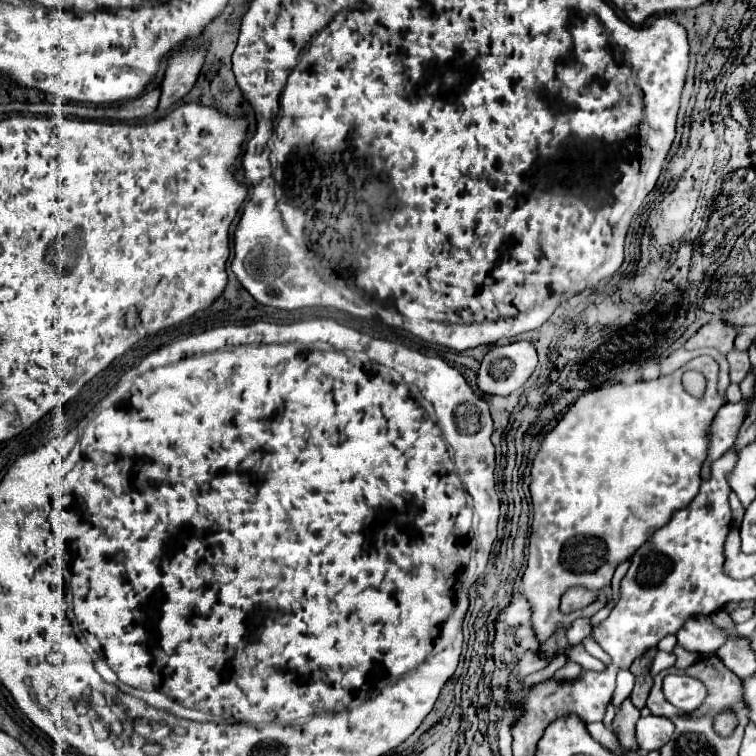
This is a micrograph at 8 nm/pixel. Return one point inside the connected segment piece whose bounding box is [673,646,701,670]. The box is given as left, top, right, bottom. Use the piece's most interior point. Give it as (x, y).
(684, 658)

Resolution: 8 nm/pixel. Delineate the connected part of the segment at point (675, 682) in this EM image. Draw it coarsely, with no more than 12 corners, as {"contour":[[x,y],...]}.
{"contour":[[687,674],[663,682],[665,698],[693,712],[707,696],[705,684]]}

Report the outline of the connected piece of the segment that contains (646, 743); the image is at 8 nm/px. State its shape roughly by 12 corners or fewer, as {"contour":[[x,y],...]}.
{"contour":[[665,716],[637,722],[641,750],[659,750],[673,736]]}

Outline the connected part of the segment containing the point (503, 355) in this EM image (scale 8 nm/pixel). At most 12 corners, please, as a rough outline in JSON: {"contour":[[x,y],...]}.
{"contour":[[531,342],[497,346],[481,362],[479,388],[509,396],[537,362]]}

